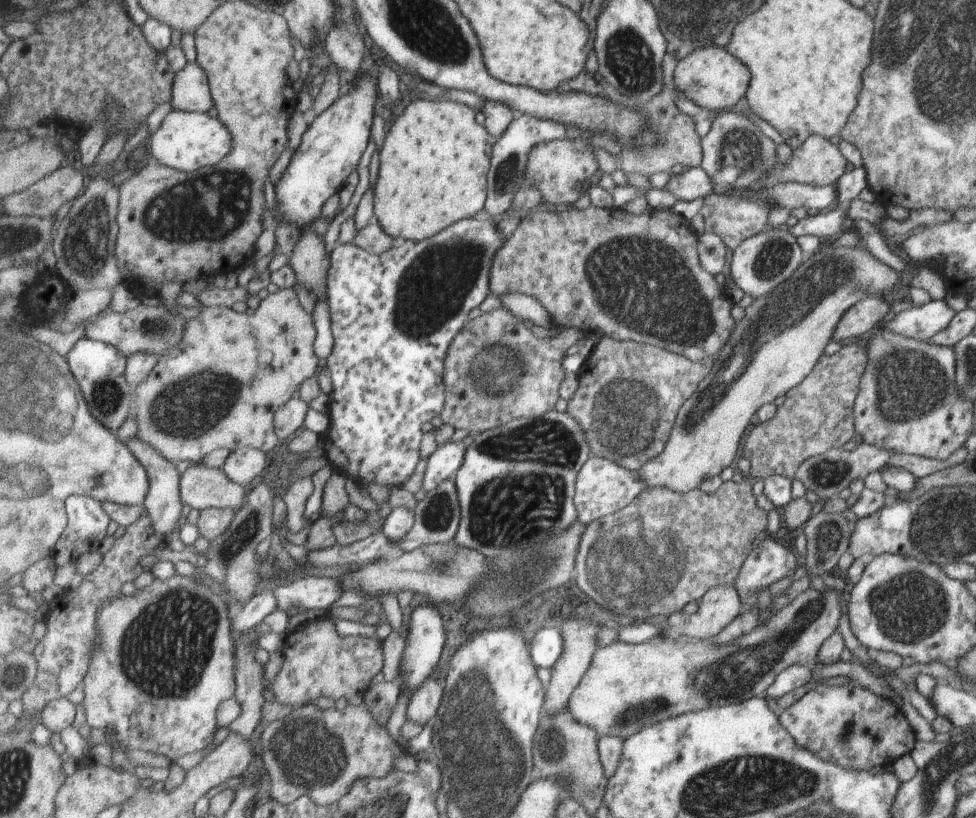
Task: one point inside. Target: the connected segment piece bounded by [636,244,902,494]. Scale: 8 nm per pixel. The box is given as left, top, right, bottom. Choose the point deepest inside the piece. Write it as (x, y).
(775, 345)

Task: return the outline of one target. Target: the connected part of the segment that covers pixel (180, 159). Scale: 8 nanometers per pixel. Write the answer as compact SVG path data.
M173 109L150 136L146 152L157 163L188 173L219 164L232 148L231 133L219 118L197 111Z

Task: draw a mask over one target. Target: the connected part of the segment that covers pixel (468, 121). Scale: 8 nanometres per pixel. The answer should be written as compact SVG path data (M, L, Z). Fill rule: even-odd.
M448 99L405 101L379 154L379 176L374 186L375 221L396 241L422 241L452 224L483 212L488 197L488 175L498 141L485 125L475 120L477 112L461 102Z

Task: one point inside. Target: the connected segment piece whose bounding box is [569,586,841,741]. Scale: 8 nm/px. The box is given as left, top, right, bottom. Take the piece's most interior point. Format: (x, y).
(628, 686)

